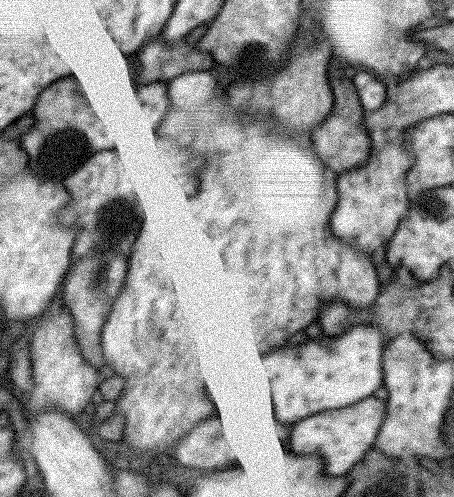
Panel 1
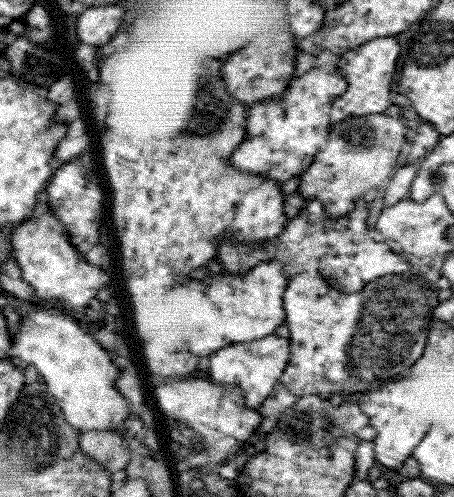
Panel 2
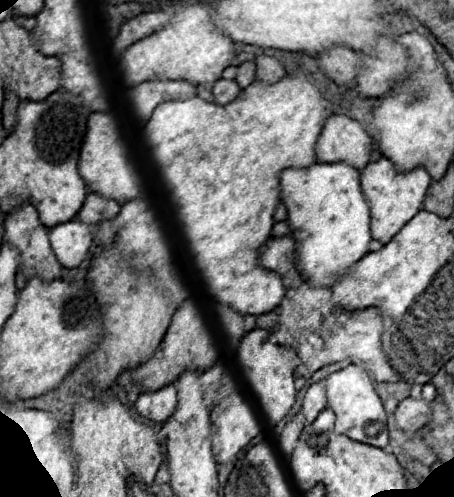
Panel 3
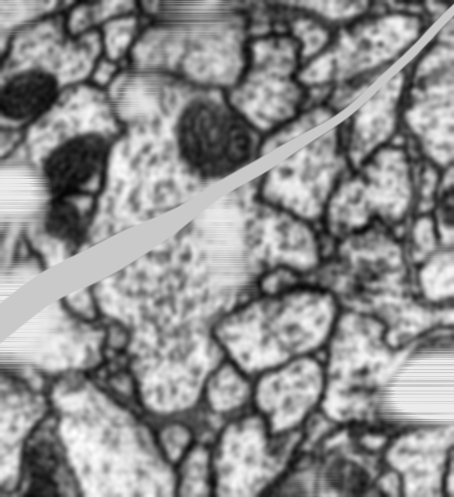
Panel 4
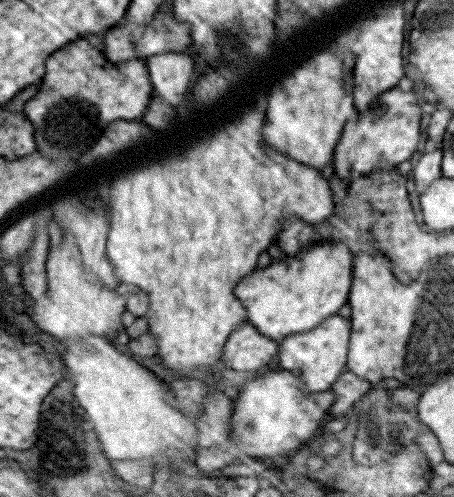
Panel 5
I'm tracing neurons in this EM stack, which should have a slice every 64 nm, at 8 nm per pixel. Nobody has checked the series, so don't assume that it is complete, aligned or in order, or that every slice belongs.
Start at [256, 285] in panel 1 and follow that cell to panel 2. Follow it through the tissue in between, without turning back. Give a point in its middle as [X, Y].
[153, 201]

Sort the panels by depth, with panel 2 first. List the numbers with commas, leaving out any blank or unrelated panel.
2, 1, 3, 5, 4

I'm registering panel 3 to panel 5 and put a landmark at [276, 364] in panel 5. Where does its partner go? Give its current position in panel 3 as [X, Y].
[379, 156]

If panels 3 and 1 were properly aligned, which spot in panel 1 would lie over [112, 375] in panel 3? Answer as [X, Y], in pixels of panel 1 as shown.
[323, 64]

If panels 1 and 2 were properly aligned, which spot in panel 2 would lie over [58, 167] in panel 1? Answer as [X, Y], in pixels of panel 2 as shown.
[41, 77]

